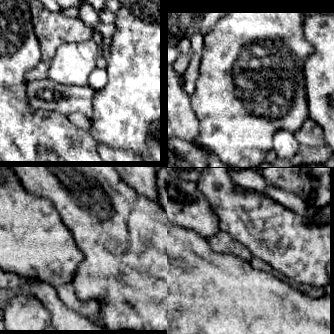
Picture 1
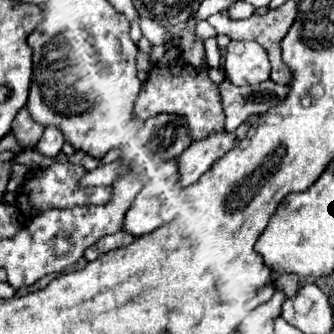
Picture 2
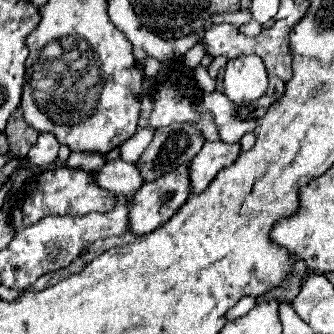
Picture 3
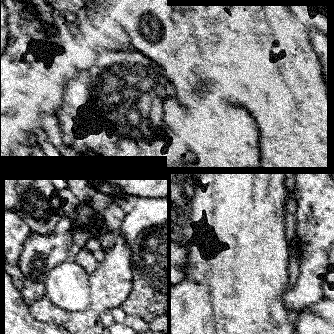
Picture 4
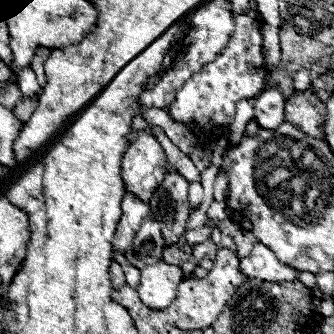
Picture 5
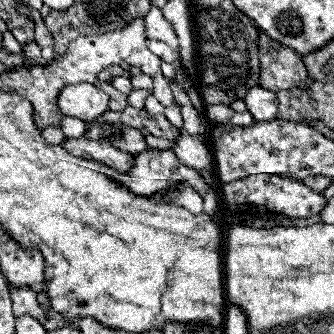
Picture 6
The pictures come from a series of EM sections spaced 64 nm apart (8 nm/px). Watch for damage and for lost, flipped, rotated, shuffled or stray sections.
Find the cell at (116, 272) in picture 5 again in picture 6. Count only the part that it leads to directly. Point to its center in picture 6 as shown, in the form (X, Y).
(53, 136)

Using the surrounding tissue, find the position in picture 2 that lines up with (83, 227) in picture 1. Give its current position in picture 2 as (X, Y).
(247, 225)

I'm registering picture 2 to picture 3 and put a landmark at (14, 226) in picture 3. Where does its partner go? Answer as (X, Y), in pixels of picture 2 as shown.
(20, 221)

